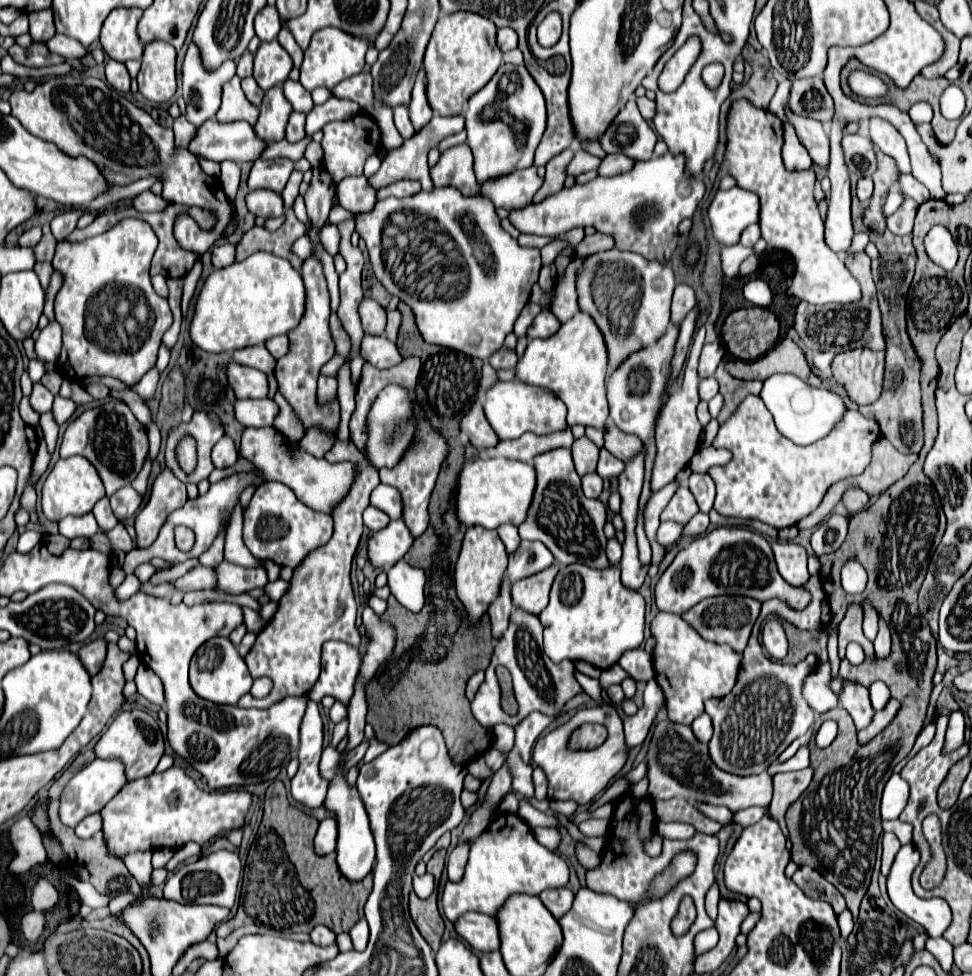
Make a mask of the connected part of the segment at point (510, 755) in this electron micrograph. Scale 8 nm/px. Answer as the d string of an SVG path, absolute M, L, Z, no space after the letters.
M515 750L507 752L507 766L509 766L511 778L513 778L513 790L517 790L525 796L533 796L533 782L531 782L533 768L529 764L525 764Z

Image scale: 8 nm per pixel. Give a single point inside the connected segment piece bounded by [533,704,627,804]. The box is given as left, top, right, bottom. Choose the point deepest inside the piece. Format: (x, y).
(579, 775)

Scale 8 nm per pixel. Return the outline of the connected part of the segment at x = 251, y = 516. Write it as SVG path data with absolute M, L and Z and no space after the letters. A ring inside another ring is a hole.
M263 482L257 486L249 506L243 510L243 542L259 560L273 560L279 566L297 568L313 550L329 542L333 518L301 504L295 492L281 482Z

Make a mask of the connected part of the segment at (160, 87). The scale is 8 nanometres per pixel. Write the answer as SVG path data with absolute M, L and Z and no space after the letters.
M155 40L153 44L145 44L143 64L141 64L137 82L139 82L139 92L151 102L165 102L169 98L173 98L173 94L177 90L177 84L175 84L175 48L171 44L159 42L159 40Z

